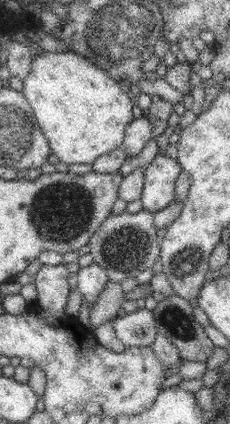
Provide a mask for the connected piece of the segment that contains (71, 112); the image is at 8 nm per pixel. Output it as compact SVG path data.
M43 52L32 58L32 67L23 79L24 97L34 110L37 124L49 141L51 152L65 164L93 164L99 157L122 146L125 131L133 120L133 102L128 90L79 54L69 52Z

